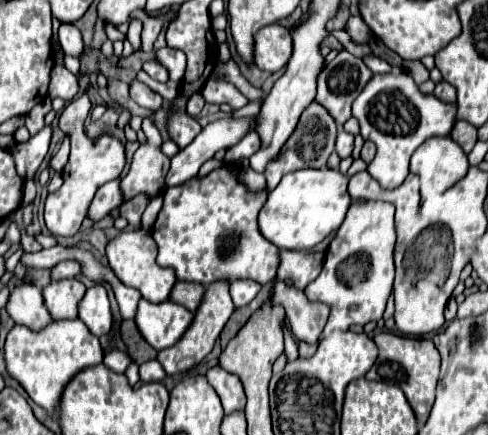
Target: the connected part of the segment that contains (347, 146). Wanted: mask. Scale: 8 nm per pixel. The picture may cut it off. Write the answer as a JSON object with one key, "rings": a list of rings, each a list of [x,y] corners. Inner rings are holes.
{"rings":[[[339,132],[337,142],[335,142],[335,150],[337,150],[337,154],[339,154],[341,158],[351,156],[351,152],[353,152],[353,134]]]}

